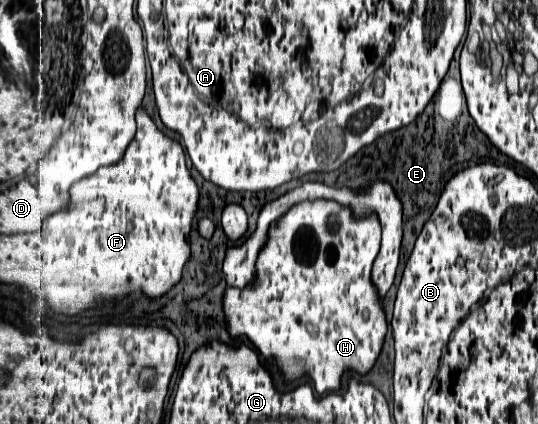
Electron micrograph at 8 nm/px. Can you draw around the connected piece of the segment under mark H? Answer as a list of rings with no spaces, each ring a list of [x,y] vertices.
[[[330,200],[300,202],[292,206],[292,210],[270,228],[268,244],[262,248],[256,262],[256,282],[244,290],[226,288],[224,314],[230,336],[246,336],[262,356],[276,360],[286,380],[308,374],[320,396],[338,390],[348,370],[366,374],[374,366],[386,336],[384,310],[371,281],[374,258],[379,249],[380,224],[376,216],[356,220],[348,208]]]

